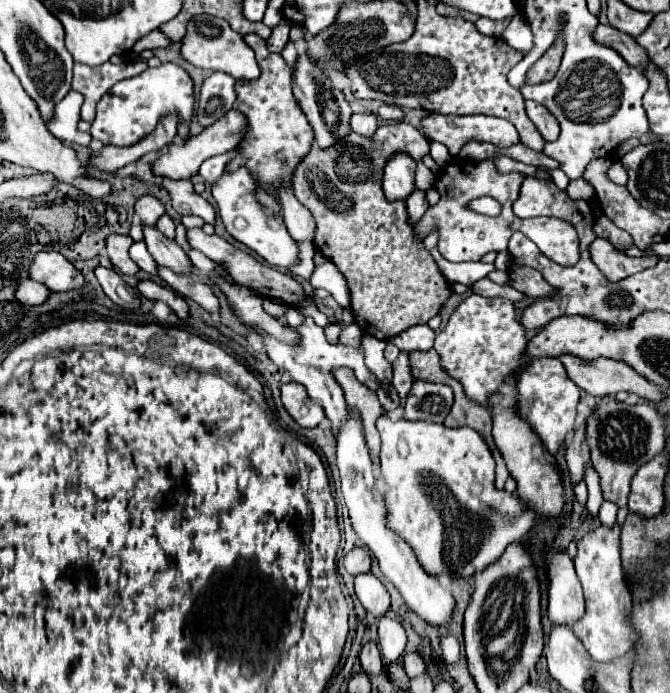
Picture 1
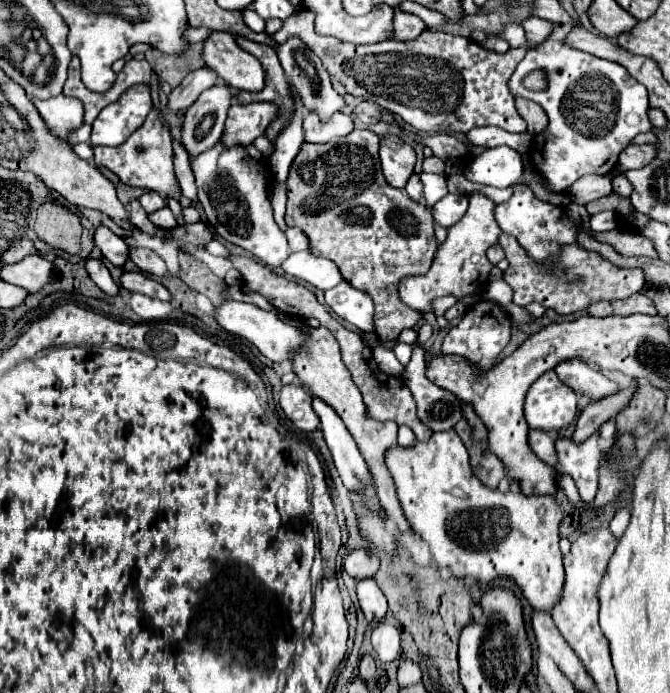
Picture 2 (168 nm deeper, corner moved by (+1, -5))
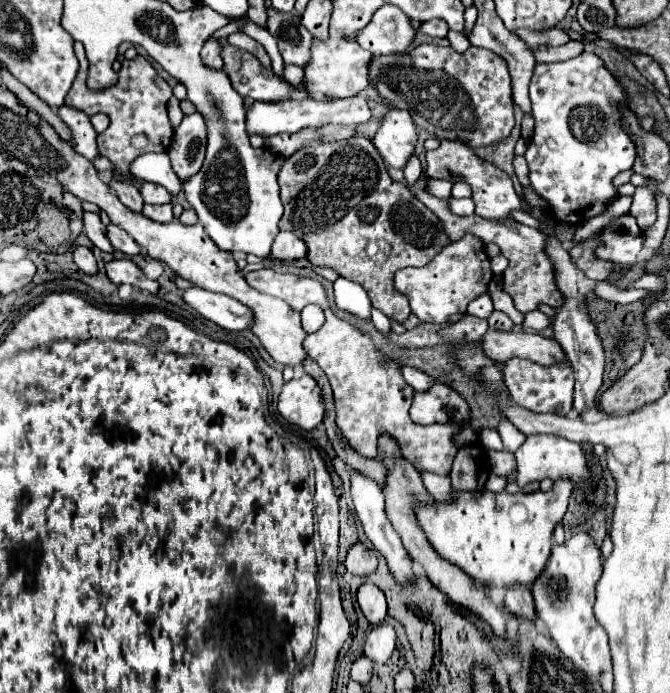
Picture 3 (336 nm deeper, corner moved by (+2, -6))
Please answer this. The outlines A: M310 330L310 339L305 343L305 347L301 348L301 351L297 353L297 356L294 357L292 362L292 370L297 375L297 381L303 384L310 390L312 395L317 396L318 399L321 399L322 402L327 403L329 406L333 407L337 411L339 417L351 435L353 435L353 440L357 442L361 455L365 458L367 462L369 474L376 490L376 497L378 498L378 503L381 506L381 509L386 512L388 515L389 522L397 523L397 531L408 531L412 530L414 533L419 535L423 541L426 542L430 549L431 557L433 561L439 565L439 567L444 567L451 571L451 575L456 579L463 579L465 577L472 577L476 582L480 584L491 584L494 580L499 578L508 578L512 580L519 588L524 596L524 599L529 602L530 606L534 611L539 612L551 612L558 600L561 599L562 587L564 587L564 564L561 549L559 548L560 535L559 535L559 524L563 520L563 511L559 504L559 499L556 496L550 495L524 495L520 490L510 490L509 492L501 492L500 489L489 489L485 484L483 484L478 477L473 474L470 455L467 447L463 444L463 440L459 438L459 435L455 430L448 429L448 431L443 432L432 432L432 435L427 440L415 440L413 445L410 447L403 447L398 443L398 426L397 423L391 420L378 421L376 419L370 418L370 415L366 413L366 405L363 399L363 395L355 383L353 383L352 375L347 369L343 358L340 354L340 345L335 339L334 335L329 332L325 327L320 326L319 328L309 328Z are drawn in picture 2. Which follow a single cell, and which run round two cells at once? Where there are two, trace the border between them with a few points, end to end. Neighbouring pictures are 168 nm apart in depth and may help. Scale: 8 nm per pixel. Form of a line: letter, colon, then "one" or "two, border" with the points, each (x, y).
A: two, border (397, 443), (392, 444), (384, 452), (383, 460), (393, 479), (400, 509), (410, 529)

